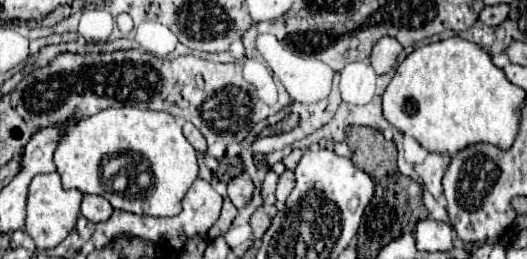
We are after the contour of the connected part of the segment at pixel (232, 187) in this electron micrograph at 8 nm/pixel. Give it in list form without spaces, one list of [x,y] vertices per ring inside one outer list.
[[[247,172],[235,176],[231,182],[229,182],[229,198],[233,202],[235,208],[243,208],[247,202],[251,202],[253,198],[253,190],[255,190],[255,184],[251,180],[251,176]]]

